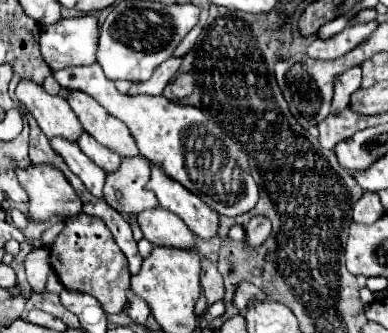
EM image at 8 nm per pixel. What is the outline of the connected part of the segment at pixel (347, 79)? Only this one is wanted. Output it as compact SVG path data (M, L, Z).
M351 67L343 75L339 75L337 83L335 83L335 97L333 97L331 113L343 111L347 107L347 101L349 101L351 93L357 87L361 87L361 69L359 67Z

